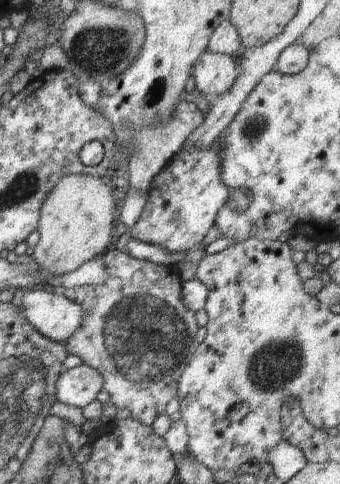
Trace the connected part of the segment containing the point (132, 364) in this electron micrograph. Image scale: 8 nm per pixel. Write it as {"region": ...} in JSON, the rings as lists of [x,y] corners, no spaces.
{"region":[[[109,248],[109,251],[104,251],[104,265],[105,269],[109,273],[108,280],[103,285],[88,285],[79,286],[76,288],[63,288],[60,290],[61,294],[68,297],[71,301],[78,303],[86,312],[86,316],[83,318],[82,326],[75,331],[75,333],[67,338],[64,346],[69,354],[76,355],[81,358],[83,364],[95,368],[103,378],[103,390],[107,391],[110,395],[110,402],[115,407],[129,409],[131,411],[131,418],[139,420],[142,424],[152,427],[154,421],[161,414],[165,413],[165,407],[177,395],[178,392],[178,379],[186,368],[186,364],[194,354],[195,348],[198,346],[198,342],[195,340],[195,332],[198,329],[197,320],[195,319],[195,312],[189,311],[182,300],[182,281],[176,264],[169,264],[168,266],[158,265],[156,263],[149,262],[147,260],[139,260],[138,258],[132,258],[127,254],[116,250],[115,248]]]}

